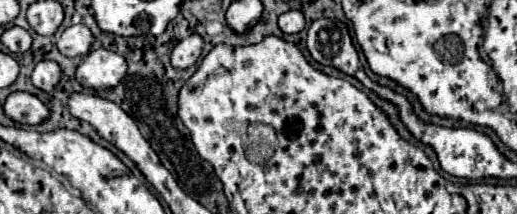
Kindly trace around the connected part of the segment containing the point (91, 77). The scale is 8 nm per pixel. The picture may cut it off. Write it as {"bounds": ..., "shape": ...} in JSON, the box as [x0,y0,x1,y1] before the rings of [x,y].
{"bounds":[76,47,126,89],"shape":[[[104,47],[90,51],[76,69],[76,81],[82,87],[108,89],[116,87],[126,75],[126,59]]]}

